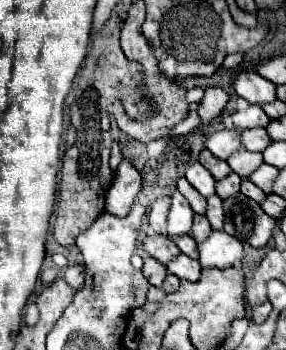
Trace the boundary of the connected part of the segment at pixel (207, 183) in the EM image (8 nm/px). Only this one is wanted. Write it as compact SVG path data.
M193 163L187 173L185 173L187 181L203 195L203 197L209 197L215 193L215 179L213 175L201 165L201 163Z

